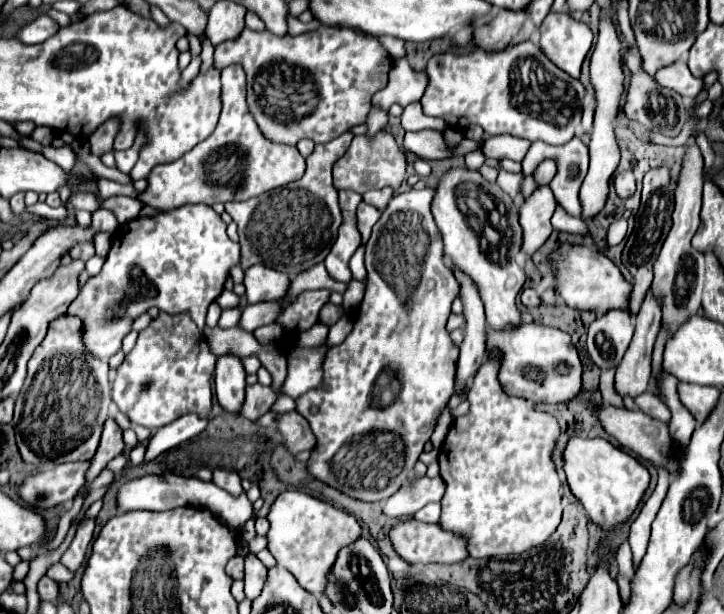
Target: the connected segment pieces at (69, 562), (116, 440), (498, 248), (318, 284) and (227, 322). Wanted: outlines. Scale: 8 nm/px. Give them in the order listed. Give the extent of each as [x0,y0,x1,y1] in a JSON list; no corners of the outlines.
[[62,519,94,571],[78,419,124,495],[432,169,526,329],[290,263,346,295],[218,295,246,329]]

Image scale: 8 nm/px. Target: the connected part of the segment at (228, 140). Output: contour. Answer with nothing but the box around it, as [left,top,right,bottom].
[138,65,304,211]

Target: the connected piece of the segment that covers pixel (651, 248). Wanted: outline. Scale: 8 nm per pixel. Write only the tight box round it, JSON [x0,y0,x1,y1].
[622,169,674,317]

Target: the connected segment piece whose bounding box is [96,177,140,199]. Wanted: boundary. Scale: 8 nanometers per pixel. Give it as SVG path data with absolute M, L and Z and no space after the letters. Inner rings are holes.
M96 177L96 187L98 187L98 195L102 199L106 197L112 197L112 195L130 195L130 197L136 197L140 195L132 183L116 183L116 181L110 181L110 179L102 179L102 177Z

